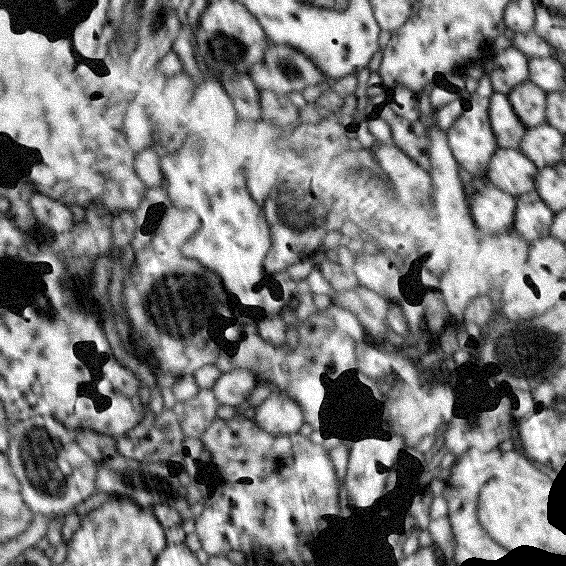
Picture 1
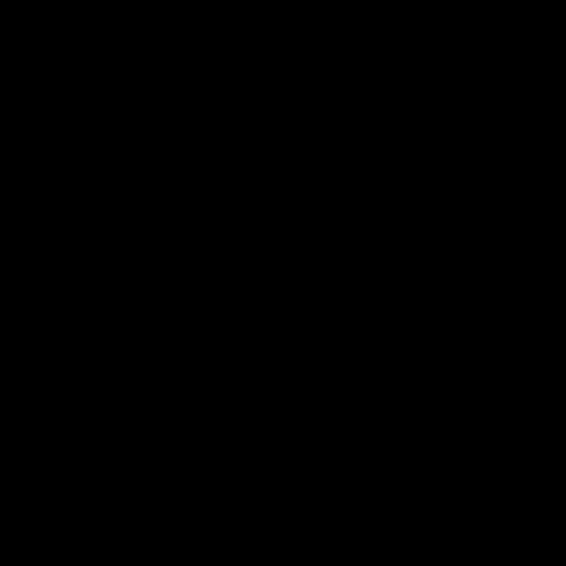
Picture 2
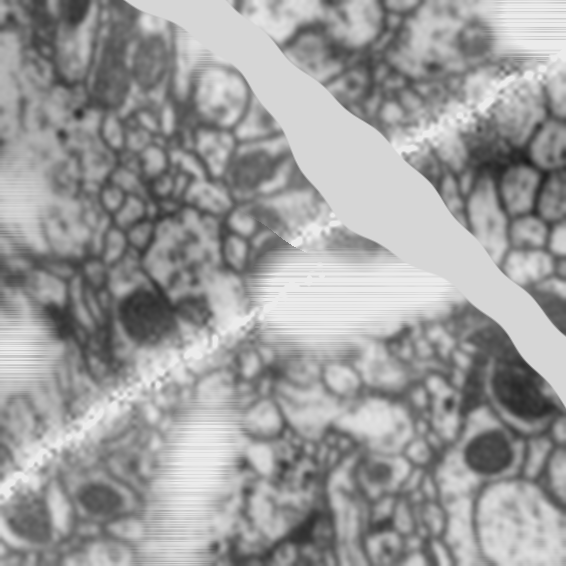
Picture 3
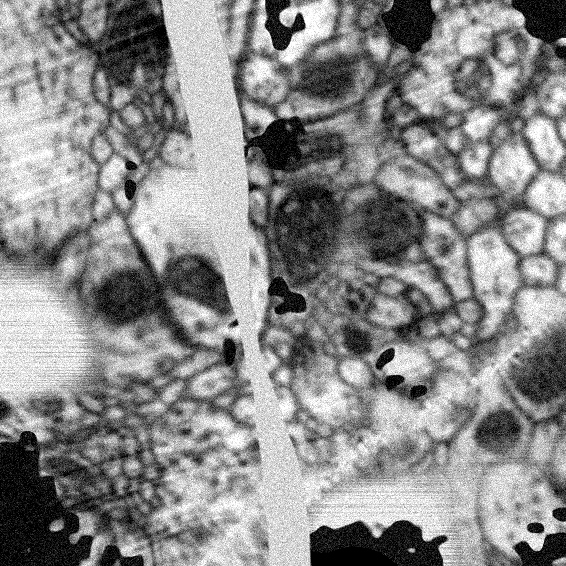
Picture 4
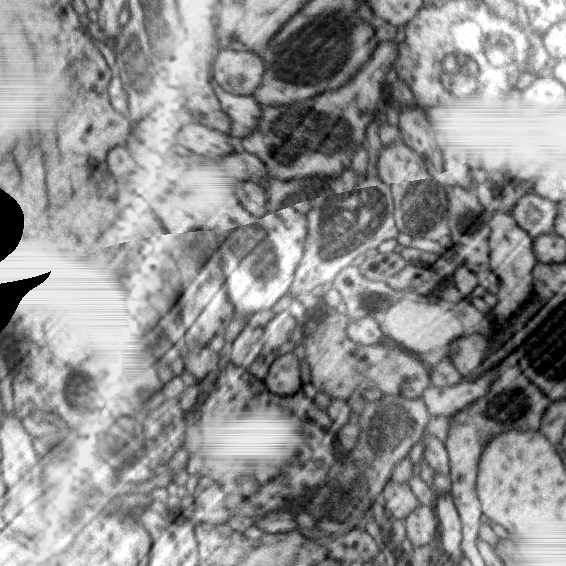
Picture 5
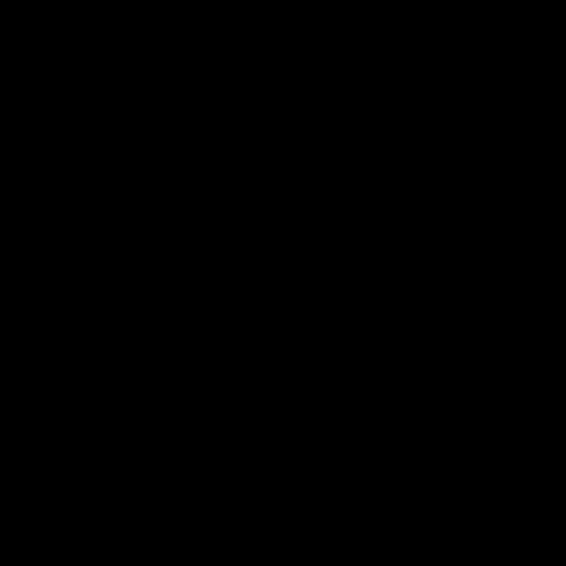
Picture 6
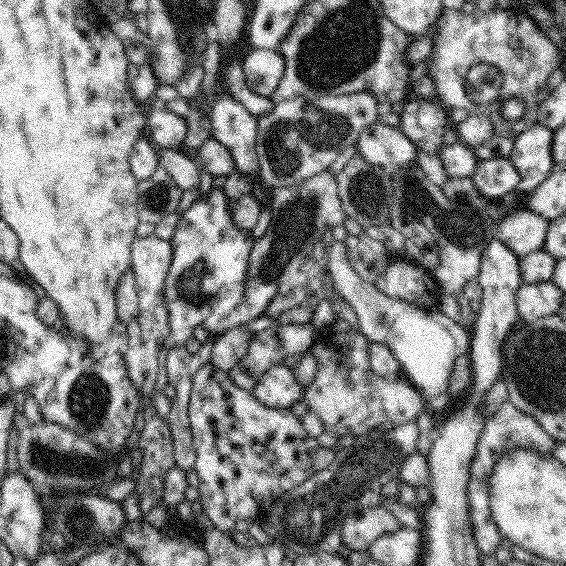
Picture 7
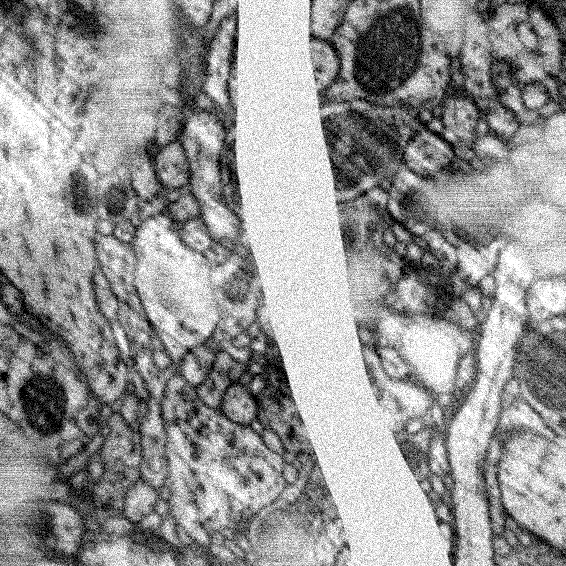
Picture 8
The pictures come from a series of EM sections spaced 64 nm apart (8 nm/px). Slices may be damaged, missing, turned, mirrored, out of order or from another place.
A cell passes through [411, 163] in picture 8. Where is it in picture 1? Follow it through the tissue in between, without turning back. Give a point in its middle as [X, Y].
[414, 184]

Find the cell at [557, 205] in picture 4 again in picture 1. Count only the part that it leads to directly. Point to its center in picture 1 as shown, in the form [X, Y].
[514, 172]

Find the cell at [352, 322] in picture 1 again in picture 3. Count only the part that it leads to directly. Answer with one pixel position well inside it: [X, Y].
[342, 380]

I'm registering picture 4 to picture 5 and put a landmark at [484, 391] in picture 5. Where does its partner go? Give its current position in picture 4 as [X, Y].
[476, 417]

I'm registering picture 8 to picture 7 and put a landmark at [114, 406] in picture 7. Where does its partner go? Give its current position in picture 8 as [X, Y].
[70, 406]

